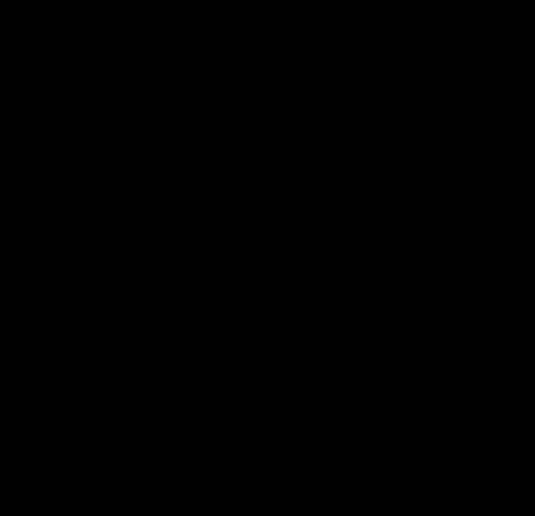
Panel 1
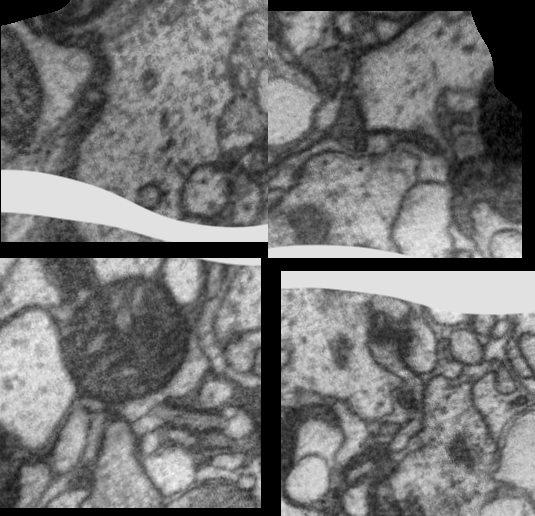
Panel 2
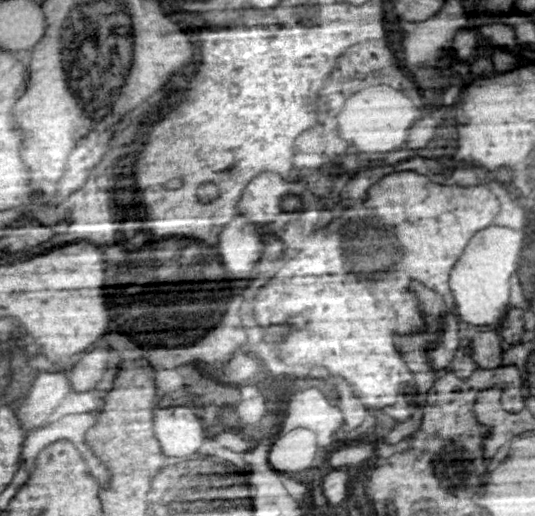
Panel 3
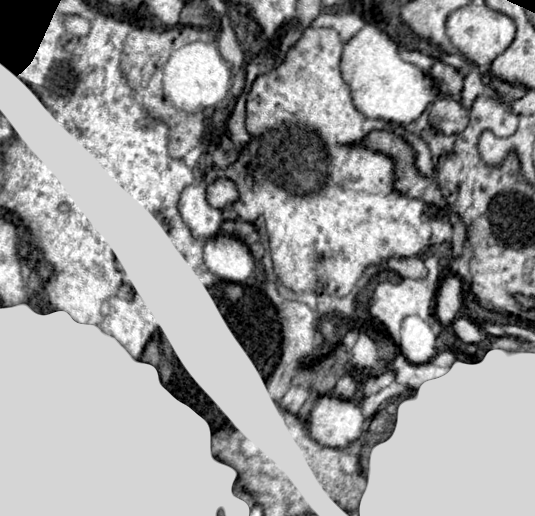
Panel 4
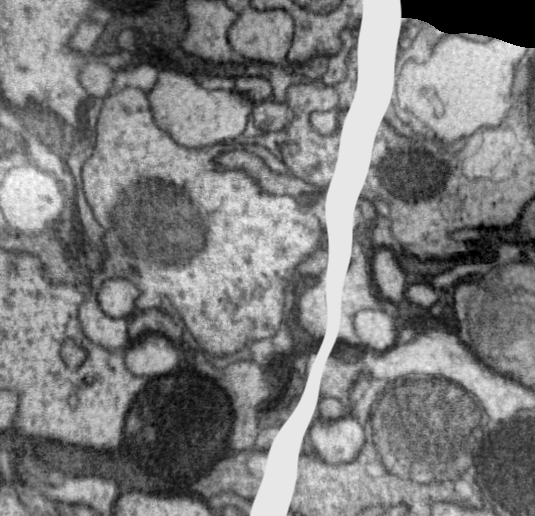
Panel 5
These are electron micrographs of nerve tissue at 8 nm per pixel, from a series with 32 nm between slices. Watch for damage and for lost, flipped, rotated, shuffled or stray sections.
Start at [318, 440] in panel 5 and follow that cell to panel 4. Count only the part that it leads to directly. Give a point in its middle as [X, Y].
[335, 423]

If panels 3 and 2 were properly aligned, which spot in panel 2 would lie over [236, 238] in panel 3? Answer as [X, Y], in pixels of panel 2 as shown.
[177, 267]

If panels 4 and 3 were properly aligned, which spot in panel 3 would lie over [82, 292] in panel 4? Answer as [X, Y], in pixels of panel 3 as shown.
[177, 154]

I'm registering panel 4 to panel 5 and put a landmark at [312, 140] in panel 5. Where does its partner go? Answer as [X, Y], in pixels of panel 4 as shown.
[471, 158]

